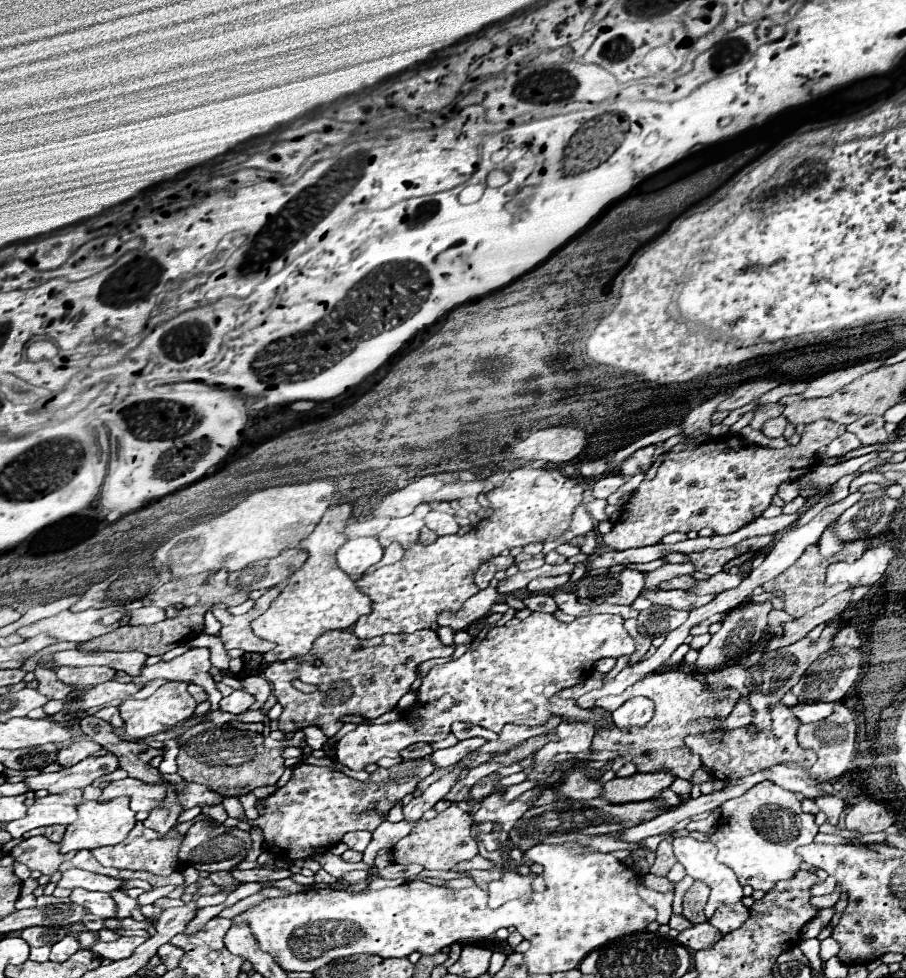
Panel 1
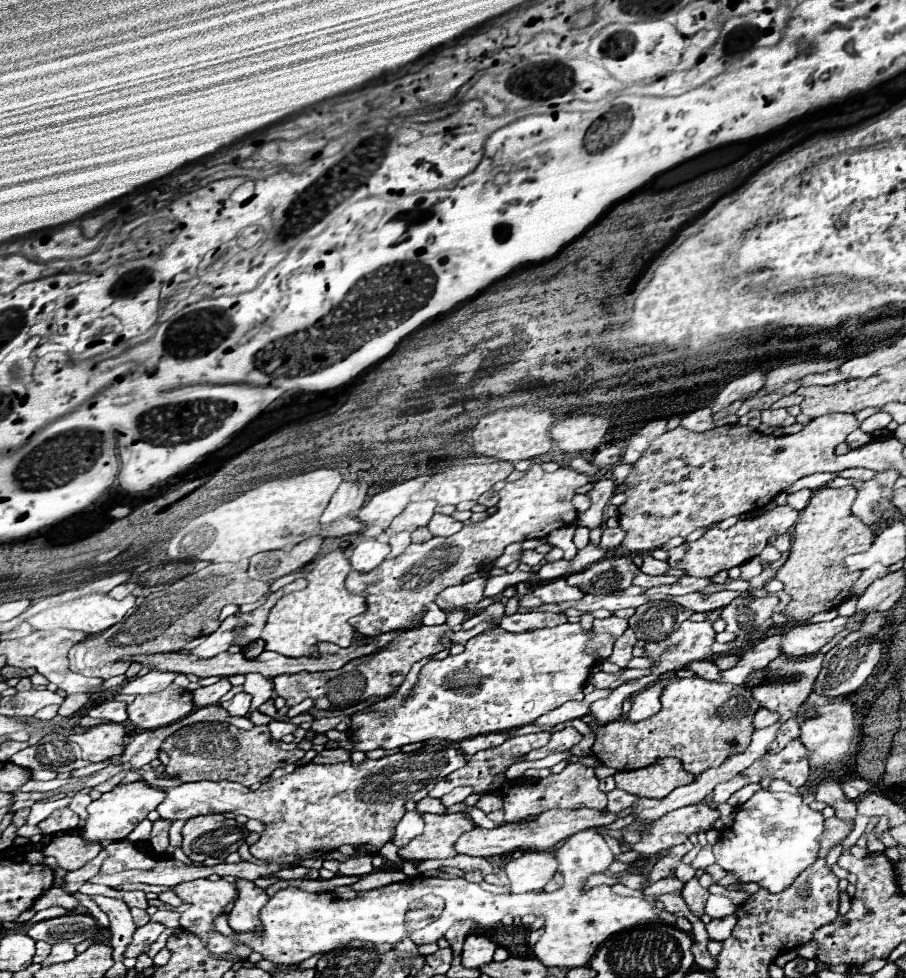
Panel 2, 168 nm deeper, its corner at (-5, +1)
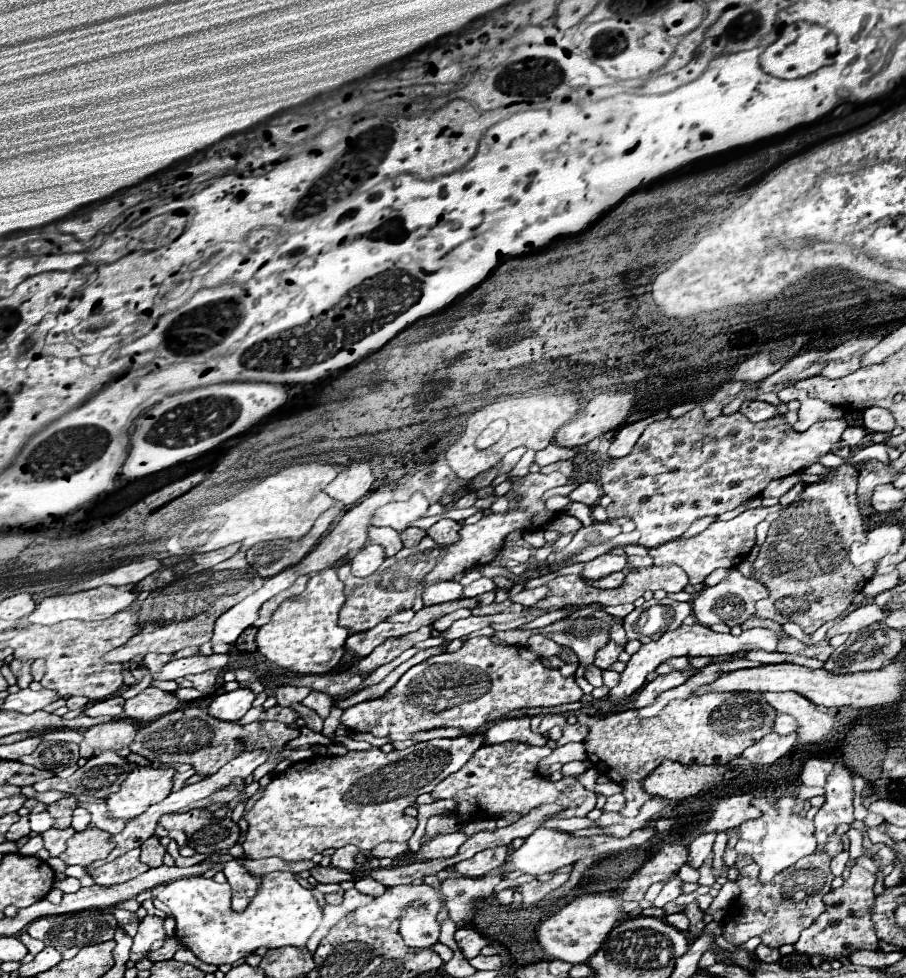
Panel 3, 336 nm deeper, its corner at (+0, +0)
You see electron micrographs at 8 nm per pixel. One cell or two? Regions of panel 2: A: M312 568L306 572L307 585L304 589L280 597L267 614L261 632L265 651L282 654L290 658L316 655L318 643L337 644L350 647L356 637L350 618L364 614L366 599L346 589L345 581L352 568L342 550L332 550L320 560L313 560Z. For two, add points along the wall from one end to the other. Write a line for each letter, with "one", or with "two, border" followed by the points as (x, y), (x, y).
A: one

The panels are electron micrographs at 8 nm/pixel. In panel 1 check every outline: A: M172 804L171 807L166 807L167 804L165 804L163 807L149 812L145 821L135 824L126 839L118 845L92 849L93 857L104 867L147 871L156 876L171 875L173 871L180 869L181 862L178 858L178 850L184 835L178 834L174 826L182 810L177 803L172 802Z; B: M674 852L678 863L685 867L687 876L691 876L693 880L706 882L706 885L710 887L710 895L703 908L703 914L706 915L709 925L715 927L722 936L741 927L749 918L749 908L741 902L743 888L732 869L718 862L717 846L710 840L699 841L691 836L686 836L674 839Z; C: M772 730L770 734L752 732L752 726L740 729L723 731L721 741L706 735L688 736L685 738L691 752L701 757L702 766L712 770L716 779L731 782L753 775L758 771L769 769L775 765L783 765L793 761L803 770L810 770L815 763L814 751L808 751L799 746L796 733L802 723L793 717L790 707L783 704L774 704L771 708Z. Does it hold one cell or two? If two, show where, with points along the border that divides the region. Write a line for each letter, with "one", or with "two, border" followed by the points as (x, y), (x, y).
A: two, border (142, 822), (146, 827), (161, 835), (174, 828)
B: two, border (740, 901), (723, 903), (708, 920)
C: one

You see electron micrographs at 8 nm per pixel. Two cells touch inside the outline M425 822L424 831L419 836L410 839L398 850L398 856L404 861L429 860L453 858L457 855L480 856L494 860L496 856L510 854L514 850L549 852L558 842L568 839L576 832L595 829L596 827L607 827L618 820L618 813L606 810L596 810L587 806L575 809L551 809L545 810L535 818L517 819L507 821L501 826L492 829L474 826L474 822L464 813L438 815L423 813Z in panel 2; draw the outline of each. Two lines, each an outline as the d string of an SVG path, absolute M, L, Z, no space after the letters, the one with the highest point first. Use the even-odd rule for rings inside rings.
M587 806L575 809L551 809L545 810L535 818L517 819L507 821L501 826L492 829L473 828L470 832L462 834L457 840L458 855L480 856L494 860L496 856L510 854L514 850L549 852L558 842L568 839L576 832L595 829L596 827L607 827L618 820L618 813L606 810L596 810Z
M423 813L424 831L398 850L404 861L453 858L458 855L457 840L475 828L464 813L438 815Z

